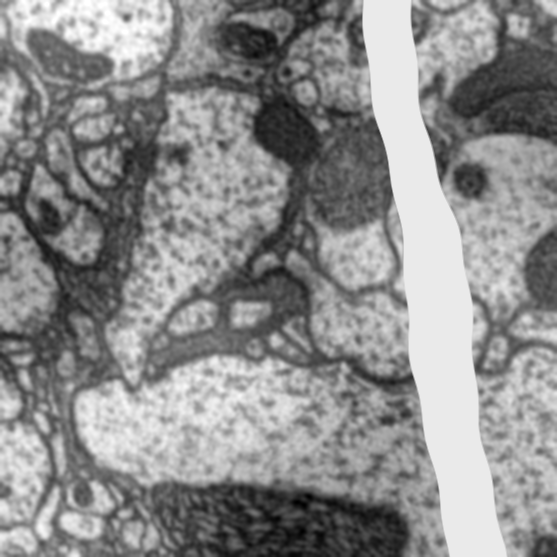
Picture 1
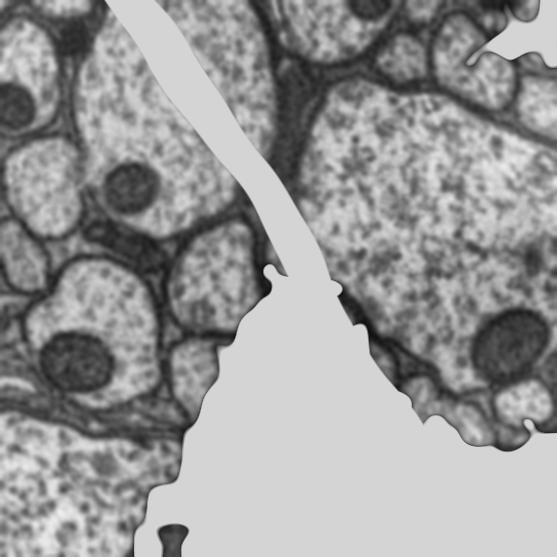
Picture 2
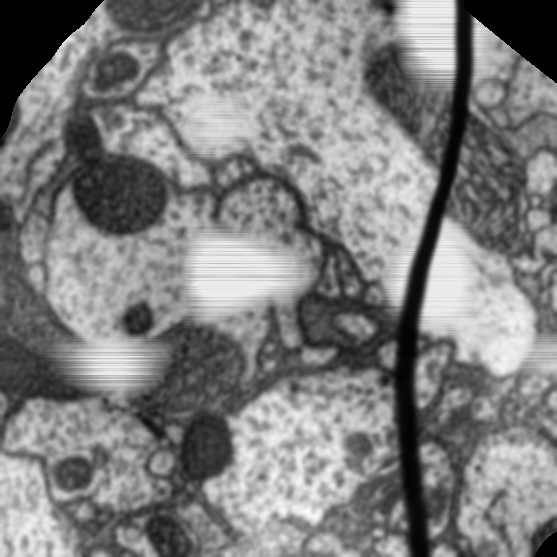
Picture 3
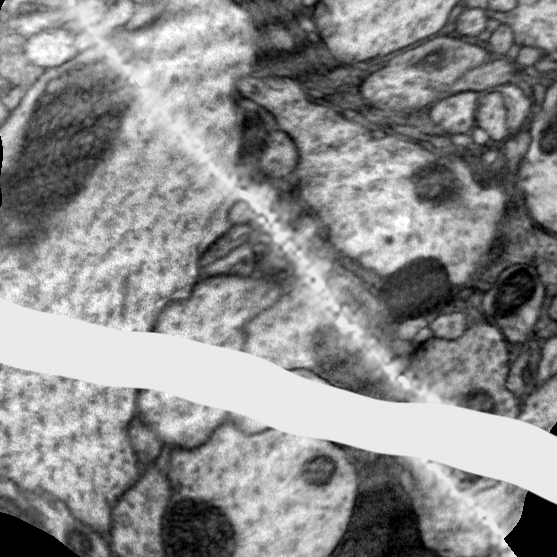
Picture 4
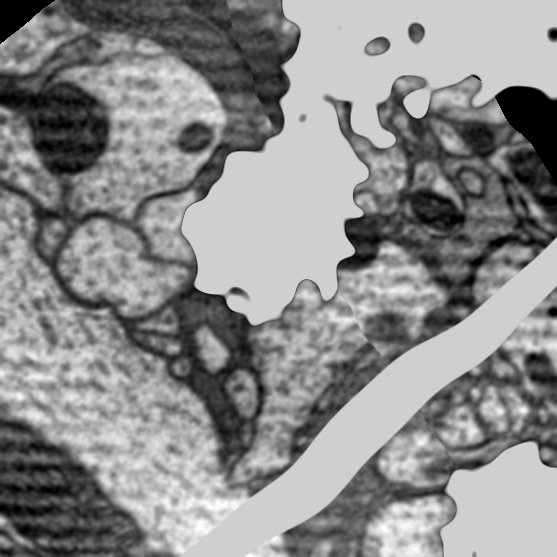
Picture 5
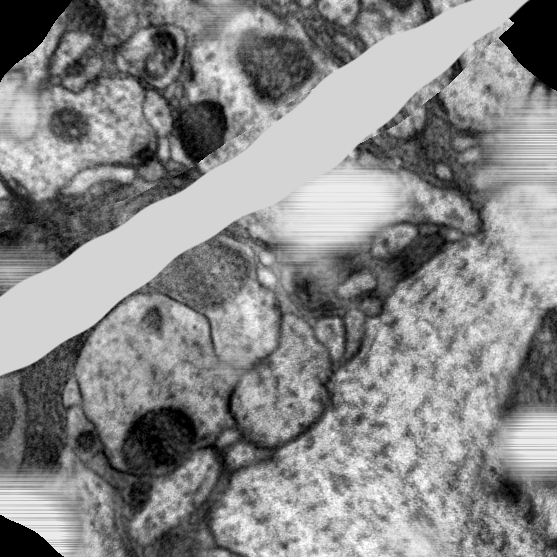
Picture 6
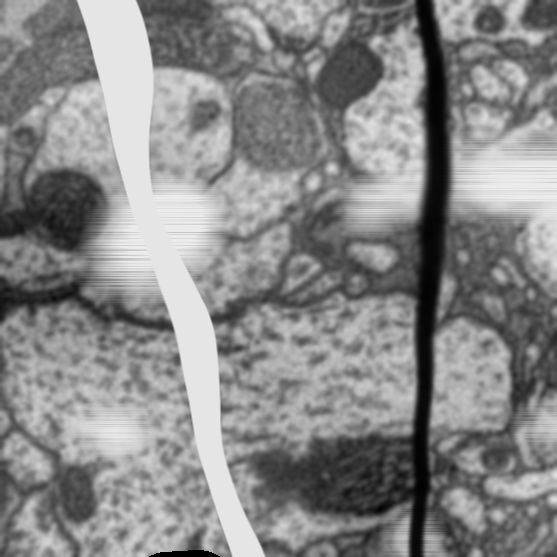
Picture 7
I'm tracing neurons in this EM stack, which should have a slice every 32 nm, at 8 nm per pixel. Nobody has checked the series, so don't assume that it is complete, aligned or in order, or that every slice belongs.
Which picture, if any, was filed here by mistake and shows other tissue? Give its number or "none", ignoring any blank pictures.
2

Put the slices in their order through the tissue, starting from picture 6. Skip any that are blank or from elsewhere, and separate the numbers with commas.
6, 7, 4, 5, 1, 3

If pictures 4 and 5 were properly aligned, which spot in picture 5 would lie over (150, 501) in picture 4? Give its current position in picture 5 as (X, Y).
(35, 177)

